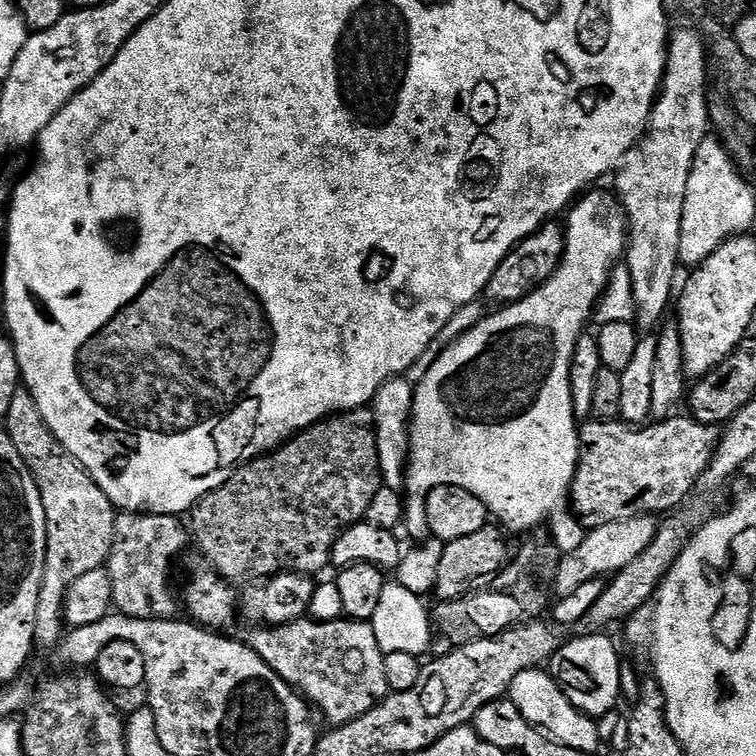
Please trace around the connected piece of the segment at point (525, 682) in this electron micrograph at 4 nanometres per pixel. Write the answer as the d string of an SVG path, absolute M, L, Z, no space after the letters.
M531 668L520 672L518 678L514 678L514 682L509 686L506 696L514 702L514 706L518 706L522 718L526 718L535 728L551 736L556 743L582 750L585 754L599 750L600 732L596 729L597 721L585 712L579 712L570 702L568 695L560 689L558 681L547 671Z

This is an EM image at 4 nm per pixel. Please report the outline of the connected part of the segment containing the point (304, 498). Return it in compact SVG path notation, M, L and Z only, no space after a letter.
M365 406L355 408L352 412L341 412L333 414L325 419L319 420L316 424L311 424L303 432L297 432L291 440L284 441L278 448L265 452L264 455L251 460L249 464L243 464L241 468L232 473L229 480L218 490L206 494L190 510L192 524L190 520L190 536L200 547L202 555L208 559L207 567L221 576L223 580L231 582L233 585L240 586L245 582L255 582L265 580L268 576L277 576L280 572L303 572L305 574L317 574L325 567L329 567L332 559L332 547L334 542L340 537L340 533L352 524L361 523L368 515L370 502L374 502L374 494L382 486L382 473L380 470L380 459L378 458L378 442L376 441L376 423L372 417L371 407Z

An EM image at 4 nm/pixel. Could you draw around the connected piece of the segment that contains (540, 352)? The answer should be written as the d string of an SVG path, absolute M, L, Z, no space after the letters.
M588 190L583 193L571 205L570 211L567 213L568 220L566 219L566 231L564 233L564 256L560 259L560 265L556 267L556 273L547 280L546 283L541 284L535 292L529 294L526 298L522 298L518 302L509 304L507 306L501 307L499 310L496 310L496 313L485 315L483 320L480 320L473 326L470 331L466 334L462 334L458 339L449 346L444 353L441 354L439 358L432 362L429 372L424 378L422 378L420 384L415 385L414 395L412 397L412 414L410 417L410 451L408 454L408 459L406 461L406 477L408 476L408 492L409 496L406 496L406 504L409 509L412 508L416 511L416 514L423 513L424 511L424 502L429 492L432 492L438 486L458 486L462 490L468 490L470 494L474 494L479 498L484 505L487 506L489 513L493 517L496 516L501 520L499 523L503 525L505 529L513 528L516 532L528 532L531 528L536 528L539 524L548 524L548 528L552 533L550 533L551 539L554 541L557 548L560 549L561 553L567 554L578 550L578 546L582 546L584 541L584 533L586 531L583 524L580 523L579 519L570 511L570 493L572 491L572 480L576 476L576 463L580 461L580 433L578 431L578 417L574 406L572 405L572 387L570 386L570 370L572 369L572 359L574 358L574 350L578 346L581 336L585 335L586 328L584 328L584 323L587 320L591 321L593 319L594 313L596 311L596 305L600 302L600 297L604 295L604 287L608 285L608 279L612 276L612 269L616 267L617 264L621 263L622 257L626 252L626 245L628 242L628 218L624 215L624 206L620 203L619 199L611 191L608 192L592 192L596 190Z

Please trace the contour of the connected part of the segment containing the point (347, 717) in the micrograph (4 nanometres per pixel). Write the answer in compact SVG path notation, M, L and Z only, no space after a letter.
M301 618L293 620L291 624L257 627L246 637L246 643L260 655L266 666L270 666L270 670L277 672L291 688L296 689L319 715L321 712L329 720L329 725L349 724L362 718L362 714L390 694L386 682L385 654L379 648L371 623L347 618L334 621Z

